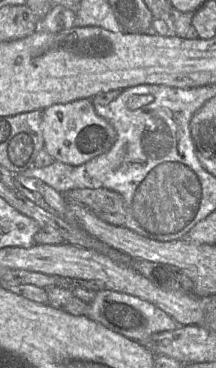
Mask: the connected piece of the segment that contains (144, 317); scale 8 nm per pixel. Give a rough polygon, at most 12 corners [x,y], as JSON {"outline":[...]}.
{"outline":[[96,293],[88,317],[134,341],[175,330],[152,303]]}

